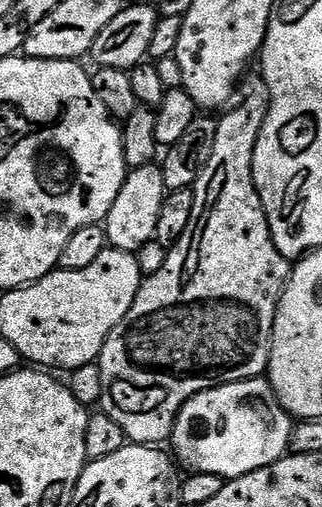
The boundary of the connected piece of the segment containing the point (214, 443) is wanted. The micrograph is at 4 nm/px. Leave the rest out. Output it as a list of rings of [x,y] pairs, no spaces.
[[[266,378],[246,379],[240,383],[226,383],[200,395],[193,396],[179,411],[175,430],[171,432],[170,446],[175,446],[173,455],[191,473],[219,475],[224,481],[253,473],[262,467],[273,465],[288,454],[291,446],[292,416],[279,404]]]

